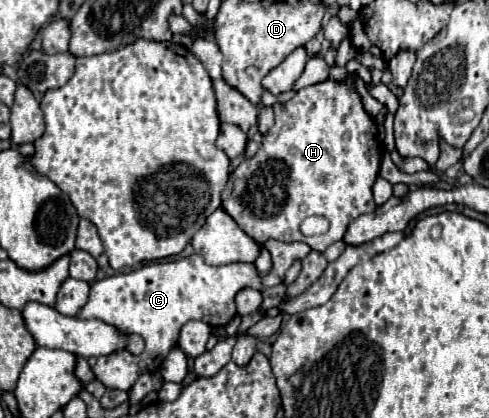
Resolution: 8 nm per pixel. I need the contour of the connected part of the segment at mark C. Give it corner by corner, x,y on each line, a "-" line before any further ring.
267,240
265,248
273,258
273,268
267,276
259,276
255,264
225,264
225,266
209,266
196,253
171,260
171,262
151,262
127,274
115,274
91,284
89,300
79,310
79,318
99,318
105,324
115,326
123,334
137,334
145,340
145,350
135,356
125,350
89,358
89,366
99,382
105,388
131,390
135,380
143,372
155,372
171,348
177,346
177,332
181,324
189,320
201,320
213,328
225,326
235,314
235,294
243,288
265,290
283,282
287,268
295,258
303,260
311,248
305,242
279,242

